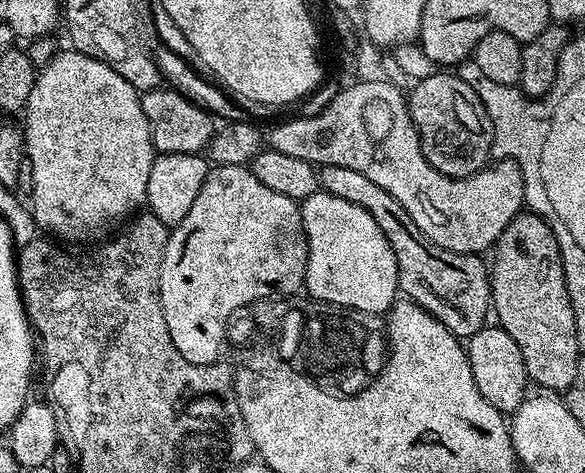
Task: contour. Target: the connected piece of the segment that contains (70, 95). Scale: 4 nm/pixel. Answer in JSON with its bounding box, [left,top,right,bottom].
[22,51,154,246]

